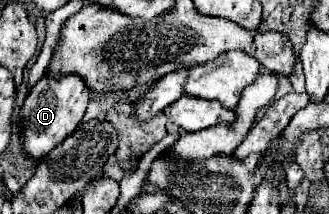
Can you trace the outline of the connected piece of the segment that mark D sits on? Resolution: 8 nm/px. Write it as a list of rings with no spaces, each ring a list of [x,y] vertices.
[[[45,74],[29,92],[21,112],[19,112],[19,124],[23,128],[23,150],[33,158],[41,160],[51,148],[61,144],[75,128],[79,126],[87,104],[89,104],[91,90],[87,88],[85,80],[77,74],[65,74],[59,78],[51,78]]]

